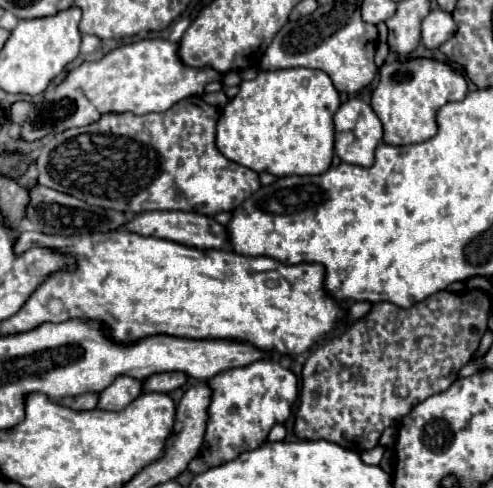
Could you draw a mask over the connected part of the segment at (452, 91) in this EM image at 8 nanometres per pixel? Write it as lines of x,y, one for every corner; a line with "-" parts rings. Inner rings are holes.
413,58
413,60
397,60
381,66
379,84
373,90
371,106
379,120
383,122
383,142
393,146
417,144
433,138
437,134
435,114
447,102
463,100
467,94
467,80
463,74
453,70
451,66
439,60
429,58

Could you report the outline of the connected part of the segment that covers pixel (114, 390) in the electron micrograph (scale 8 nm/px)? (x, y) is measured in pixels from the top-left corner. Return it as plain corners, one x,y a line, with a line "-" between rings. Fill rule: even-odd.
119,376
99,394
97,410
119,412
127,404
131,404
141,392
143,392
143,388
141,388
139,380
133,380
129,376

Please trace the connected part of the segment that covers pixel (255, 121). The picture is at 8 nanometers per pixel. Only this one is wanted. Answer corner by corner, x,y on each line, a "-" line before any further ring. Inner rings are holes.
291,68
277,72
259,72
257,78
245,80
239,88
239,94
223,108
217,124
217,148
225,158
255,172
269,172
275,176
321,174
331,166
333,160
333,114
339,106
341,96
323,70

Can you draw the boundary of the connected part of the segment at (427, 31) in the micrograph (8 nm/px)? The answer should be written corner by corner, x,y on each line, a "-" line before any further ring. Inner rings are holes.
433,10
423,18
421,24
421,42
425,48
439,48
443,42
447,42
457,32
457,24
451,18
449,12

